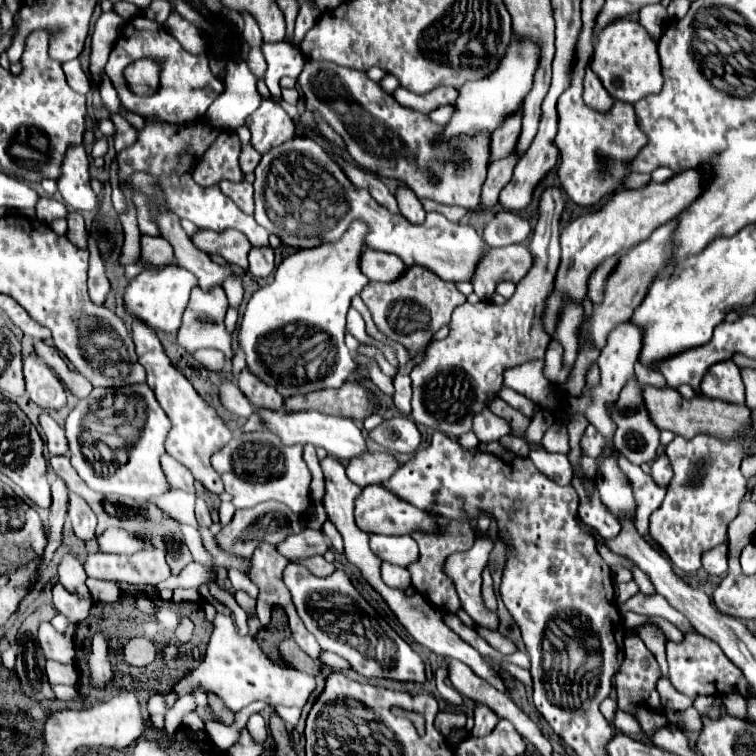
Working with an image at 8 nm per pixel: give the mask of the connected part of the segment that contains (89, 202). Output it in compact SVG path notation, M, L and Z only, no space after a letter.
M73 144L61 162L61 176L57 178L59 194L69 208L99 210L97 196L89 186L89 162L81 144Z

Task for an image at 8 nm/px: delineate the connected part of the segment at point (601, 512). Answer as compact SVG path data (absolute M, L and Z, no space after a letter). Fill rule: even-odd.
M579 474L573 476L573 486L577 488L577 494L581 496L581 504L579 504L579 516L581 516L581 520L583 520L587 526L595 528L605 540L617 536L617 532L619 532L619 522L617 522L617 518L615 518L613 514L609 514L607 508L599 502L597 492L595 492L591 498L587 498L587 494L585 494L585 490L583 490L583 484L581 484L581 480L579 480Z

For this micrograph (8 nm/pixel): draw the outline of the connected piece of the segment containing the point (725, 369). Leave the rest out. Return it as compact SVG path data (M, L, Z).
M733 360L713 364L701 382L701 392L707 398L719 398L731 404L745 404L745 386L741 372Z

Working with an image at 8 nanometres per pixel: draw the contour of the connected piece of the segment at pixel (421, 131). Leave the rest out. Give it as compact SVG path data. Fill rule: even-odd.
M305 60L297 82L305 96L301 126L315 132L317 124L313 114L319 112L345 140L349 156L363 170L383 178L403 180L419 198L425 196L467 210L475 210L481 204L481 188L489 168L489 136L473 136L473 140L461 140L461 144L453 144L453 148L433 148L433 136L437 136L443 126L433 122L429 114L397 104L397 100L363 70L337 66L333 62ZM429 172L441 176L441 184L433 184Z

